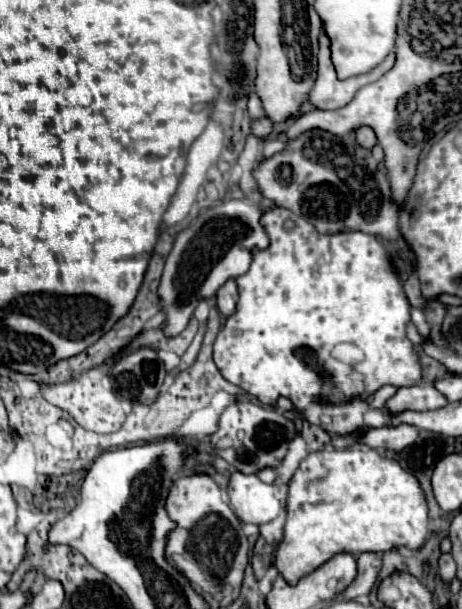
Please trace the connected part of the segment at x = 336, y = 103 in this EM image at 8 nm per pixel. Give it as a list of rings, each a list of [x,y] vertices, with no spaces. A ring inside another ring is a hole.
[[[322,33],[320,35],[320,53],[318,53],[318,79],[316,79],[316,87],[312,89],[312,95],[310,95],[310,103],[316,105],[318,109],[340,109],[340,107],[348,105],[360,87],[378,81],[386,71],[390,71],[394,67],[394,61],[396,61],[396,55],[392,53],[392,55],[388,55],[388,59],[384,63],[380,63],[380,67],[372,69],[370,73],[340,81],[332,67],[328,47],[330,47],[330,41]]]

